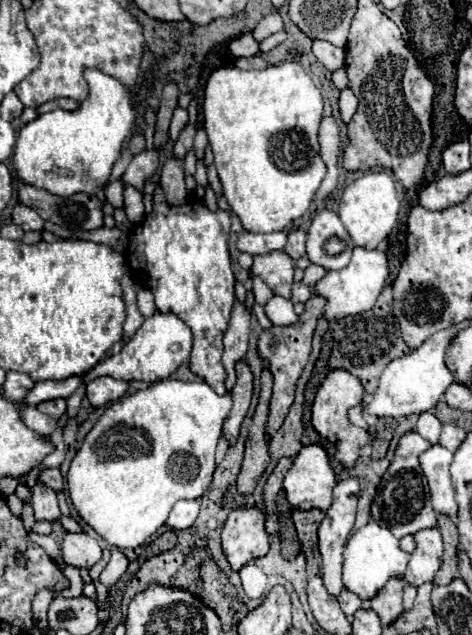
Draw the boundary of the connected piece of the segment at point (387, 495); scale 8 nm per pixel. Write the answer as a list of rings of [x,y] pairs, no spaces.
[[[408,431],[400,437],[394,461],[390,463],[388,471],[384,473],[380,481],[380,489],[374,497],[372,503],[372,519],[378,525],[384,525],[386,529],[392,531],[394,537],[404,537],[408,533],[416,533],[426,527],[436,527],[436,511],[432,509],[430,503],[430,491],[426,477],[422,475],[422,469],[418,465],[418,455],[424,453],[432,443],[420,437],[416,431]]]

